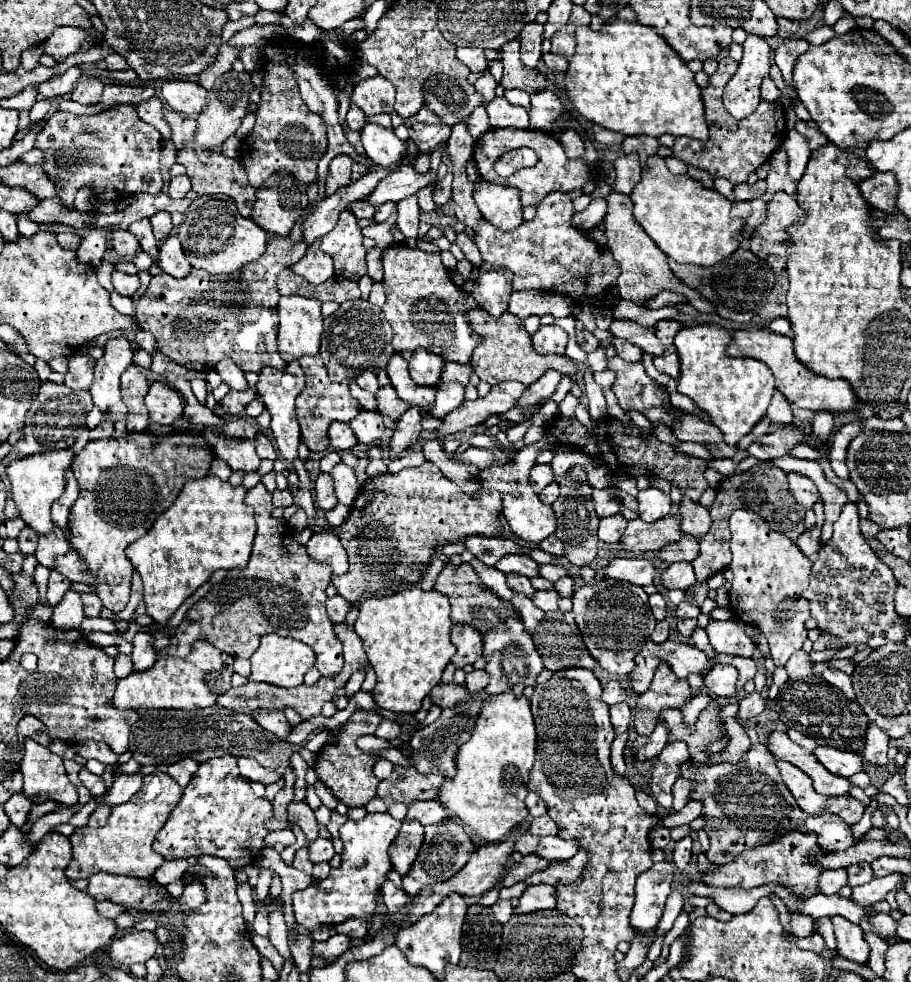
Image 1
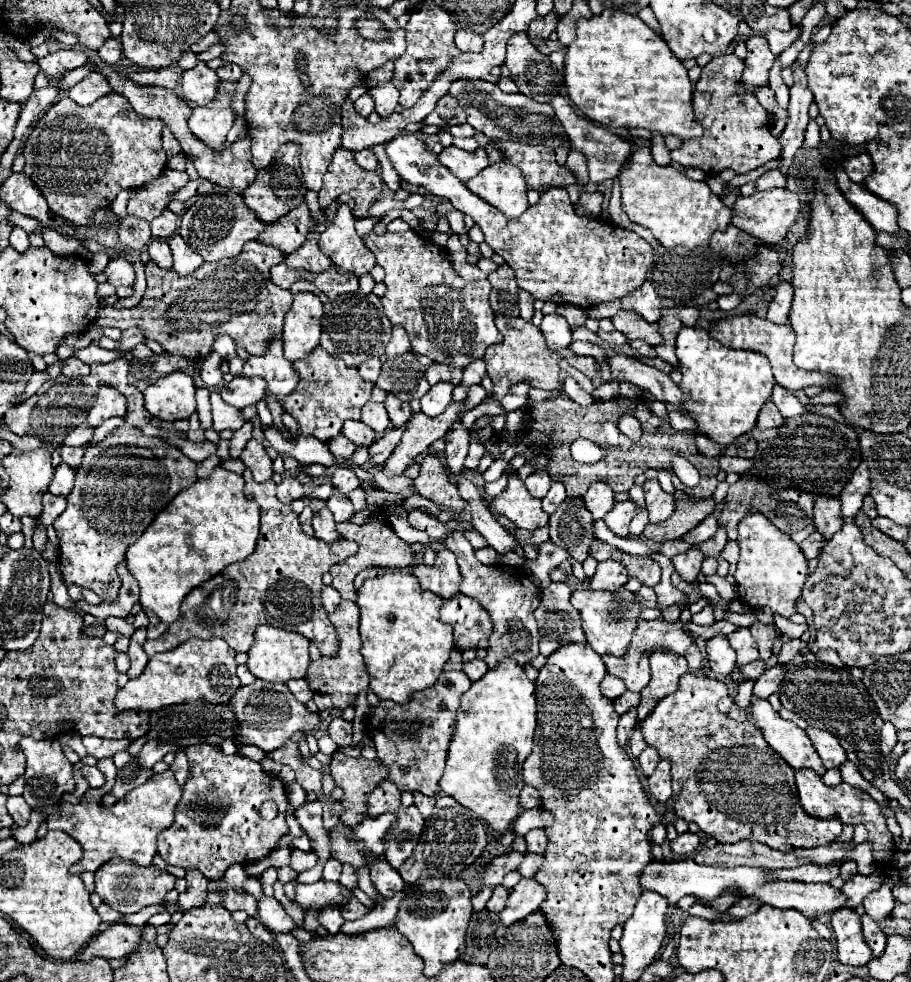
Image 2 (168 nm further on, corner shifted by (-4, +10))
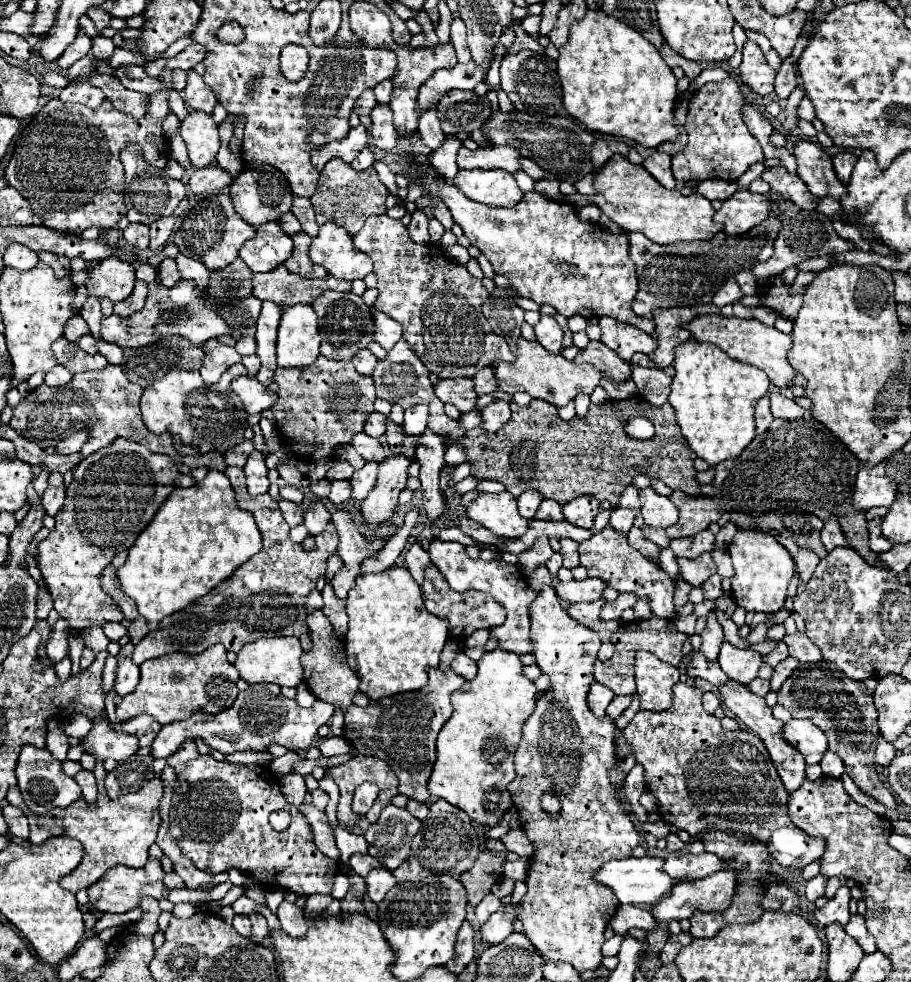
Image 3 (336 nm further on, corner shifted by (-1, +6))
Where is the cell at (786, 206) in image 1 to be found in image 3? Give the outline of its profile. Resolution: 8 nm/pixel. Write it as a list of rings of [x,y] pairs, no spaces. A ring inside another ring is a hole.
[[[739,190],[723,202],[723,206],[715,212],[713,220],[725,226],[723,232],[727,236],[739,236],[761,224],[769,216],[773,206],[775,204],[767,196]]]

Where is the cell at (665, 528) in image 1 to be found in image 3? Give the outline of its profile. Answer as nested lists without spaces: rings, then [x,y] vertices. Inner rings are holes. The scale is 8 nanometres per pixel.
[[[805,416],[799,420],[773,420],[765,434],[757,434],[751,444],[739,454],[737,466],[725,480],[725,494],[719,496],[688,497],[679,509],[677,524],[667,528],[669,538],[693,536],[719,520],[723,512],[809,512],[821,520],[837,516],[839,526],[855,548],[869,564],[875,566],[877,556],[867,544],[865,512],[853,508],[855,476],[859,460],[815,418]]]

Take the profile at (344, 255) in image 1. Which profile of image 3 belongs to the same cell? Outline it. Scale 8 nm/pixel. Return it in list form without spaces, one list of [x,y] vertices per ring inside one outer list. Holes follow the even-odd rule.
[[[327,222],[319,228],[317,238],[313,238],[309,246],[309,258],[327,268],[327,272],[339,280],[351,282],[373,272],[373,262],[369,256],[359,252],[353,246],[347,230],[335,222]]]

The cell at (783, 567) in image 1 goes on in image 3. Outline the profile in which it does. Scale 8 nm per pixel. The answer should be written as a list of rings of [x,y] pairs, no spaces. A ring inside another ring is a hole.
[[[745,530],[737,532],[729,544],[729,554],[733,558],[733,586],[731,594],[737,602],[747,612],[765,612],[773,614],[783,608],[785,598],[787,598],[787,584],[793,578],[793,560],[789,552],[767,532],[757,532],[757,530]]]

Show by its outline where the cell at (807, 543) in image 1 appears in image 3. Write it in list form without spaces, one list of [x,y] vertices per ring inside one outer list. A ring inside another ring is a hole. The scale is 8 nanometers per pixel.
[[[805,548],[805,550],[799,550],[799,554],[797,554],[797,558],[795,558],[795,564],[797,564],[797,568],[799,568],[799,578],[801,578],[801,582],[807,584],[809,578],[813,576],[817,564],[819,564],[819,558],[815,556],[815,552],[811,552],[811,550]]]

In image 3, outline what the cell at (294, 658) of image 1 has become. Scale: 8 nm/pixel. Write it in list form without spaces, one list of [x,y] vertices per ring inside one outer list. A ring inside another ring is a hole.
[[[261,638],[257,642],[245,644],[237,654],[235,668],[247,684],[277,684],[277,686],[297,686],[303,682],[303,668],[299,658],[303,648],[297,638]]]

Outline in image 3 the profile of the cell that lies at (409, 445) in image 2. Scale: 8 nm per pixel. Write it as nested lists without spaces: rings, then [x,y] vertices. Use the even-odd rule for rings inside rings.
[[[393,456],[383,460],[381,472],[377,474],[375,490],[361,504],[363,524],[371,534],[379,524],[391,520],[399,506],[399,492],[407,486],[407,468],[411,460],[405,456]]]

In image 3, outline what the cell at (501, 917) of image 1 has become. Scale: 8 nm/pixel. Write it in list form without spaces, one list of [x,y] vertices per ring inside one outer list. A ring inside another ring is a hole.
[[[487,894],[487,896],[477,904],[477,908],[475,908],[477,924],[479,924],[479,926],[485,924],[485,920],[487,920],[493,912],[497,912],[497,908],[501,908],[501,900],[499,900],[497,896],[493,896],[493,894]]]

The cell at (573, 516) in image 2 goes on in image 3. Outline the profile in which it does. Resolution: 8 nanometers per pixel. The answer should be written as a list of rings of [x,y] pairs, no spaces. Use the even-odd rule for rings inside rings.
[[[561,538],[561,550],[559,550],[559,554],[563,556],[563,566],[565,568],[575,568],[575,566],[579,566],[579,552],[577,552],[577,542],[573,542],[573,540],[569,540],[569,538]]]

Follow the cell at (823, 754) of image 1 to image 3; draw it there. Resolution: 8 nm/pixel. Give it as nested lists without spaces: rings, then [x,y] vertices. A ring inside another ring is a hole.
[[[789,720],[783,724],[781,732],[785,742],[801,752],[807,766],[821,762],[823,752],[827,750],[827,736],[811,720]]]

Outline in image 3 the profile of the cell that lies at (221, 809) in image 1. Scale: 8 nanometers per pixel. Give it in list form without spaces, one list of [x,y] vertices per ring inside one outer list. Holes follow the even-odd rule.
[[[185,740],[181,748],[167,758],[167,764],[177,772],[177,784],[169,810],[169,818],[171,818],[169,832],[179,842],[183,854],[189,856],[199,870],[209,874],[219,874],[237,868],[253,876],[253,880],[261,886],[281,886],[289,892],[295,892],[297,896],[311,896],[315,892],[331,894],[333,876],[329,876],[329,870],[337,870],[339,864],[335,860],[329,860],[313,844],[313,830],[309,828],[307,818],[285,800],[285,796],[281,794],[279,778],[271,774],[267,766],[239,766],[239,764],[217,762],[211,754],[201,756],[193,740]],[[275,808],[289,808],[293,816],[291,826],[283,832],[273,830],[269,824],[269,814]]]

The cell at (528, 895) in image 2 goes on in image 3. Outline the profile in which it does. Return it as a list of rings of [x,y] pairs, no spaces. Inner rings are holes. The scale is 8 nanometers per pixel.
[[[507,904],[507,906],[499,908],[495,914],[491,914],[491,918],[479,928],[479,940],[487,946],[503,942],[513,932],[511,924],[517,918],[517,910],[519,910],[519,906]]]

